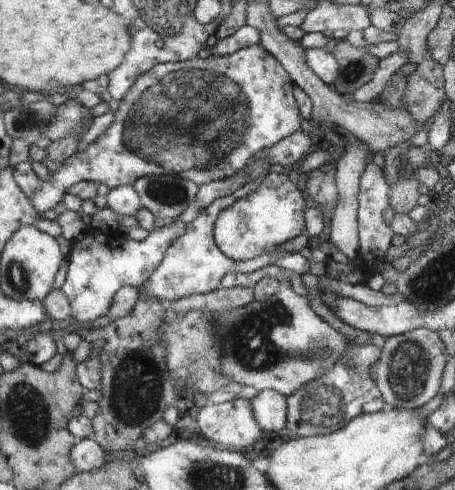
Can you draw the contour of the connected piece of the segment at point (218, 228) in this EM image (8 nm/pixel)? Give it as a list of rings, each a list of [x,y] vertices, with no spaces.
[[[268,172],[258,190],[239,198],[220,212],[214,223],[213,237],[218,248],[235,261],[247,261],[274,251],[304,230],[306,199],[290,182],[286,172]]]

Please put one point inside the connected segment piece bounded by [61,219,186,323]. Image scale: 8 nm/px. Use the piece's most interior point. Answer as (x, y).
(101, 263)

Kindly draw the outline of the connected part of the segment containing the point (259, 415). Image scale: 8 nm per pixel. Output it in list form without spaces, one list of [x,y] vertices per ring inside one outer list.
[[[261,390],[250,401],[252,406],[252,416],[256,420],[256,424],[266,430],[270,436],[270,432],[278,432],[282,428],[286,428],[288,424],[288,404],[286,404],[286,396],[275,390]]]

